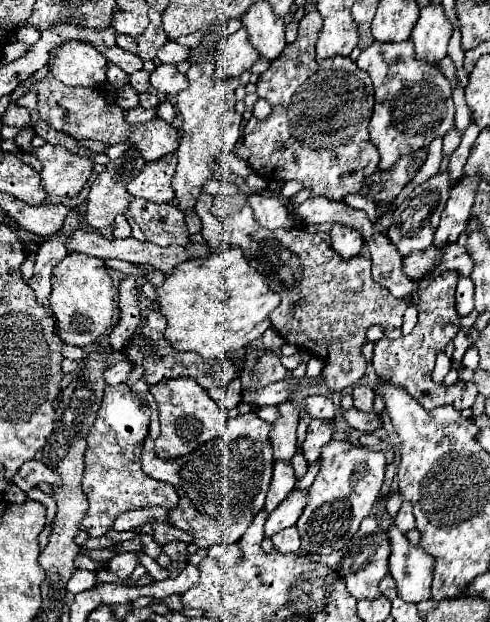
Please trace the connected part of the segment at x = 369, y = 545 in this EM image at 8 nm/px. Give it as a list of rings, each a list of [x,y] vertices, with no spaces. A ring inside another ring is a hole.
[[[369,515],[363,523],[361,523],[361,527],[359,527],[359,531],[353,535],[353,539],[345,545],[345,547],[341,547],[339,551],[335,551],[335,553],[331,553],[331,555],[317,555],[317,553],[307,553],[305,557],[309,559],[309,561],[315,561],[315,563],[323,563],[323,565],[327,565],[327,567],[331,567],[331,569],[335,569],[337,573],[339,573],[339,577],[345,581],[345,585],[347,585],[347,591],[357,599],[357,601],[361,601],[361,599],[377,599],[377,597],[381,597],[381,593],[379,593],[379,583],[381,583],[381,579],[387,575],[387,571],[389,571],[389,553],[391,553],[391,549],[389,549],[389,537],[385,537],[385,533],[381,533],[381,529],[379,529],[379,525],[377,525],[377,519],[373,517],[373,515]]]

